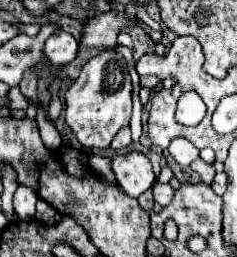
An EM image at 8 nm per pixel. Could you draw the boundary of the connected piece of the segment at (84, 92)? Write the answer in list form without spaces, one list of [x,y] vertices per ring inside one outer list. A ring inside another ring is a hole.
[[[107,50],[99,56],[91,58],[79,78],[71,84],[71,88],[65,92],[65,124],[71,128],[75,138],[83,148],[109,148],[111,140],[117,136],[117,132],[125,126],[129,126],[131,118],[131,76],[127,70],[125,58],[115,52]]]

